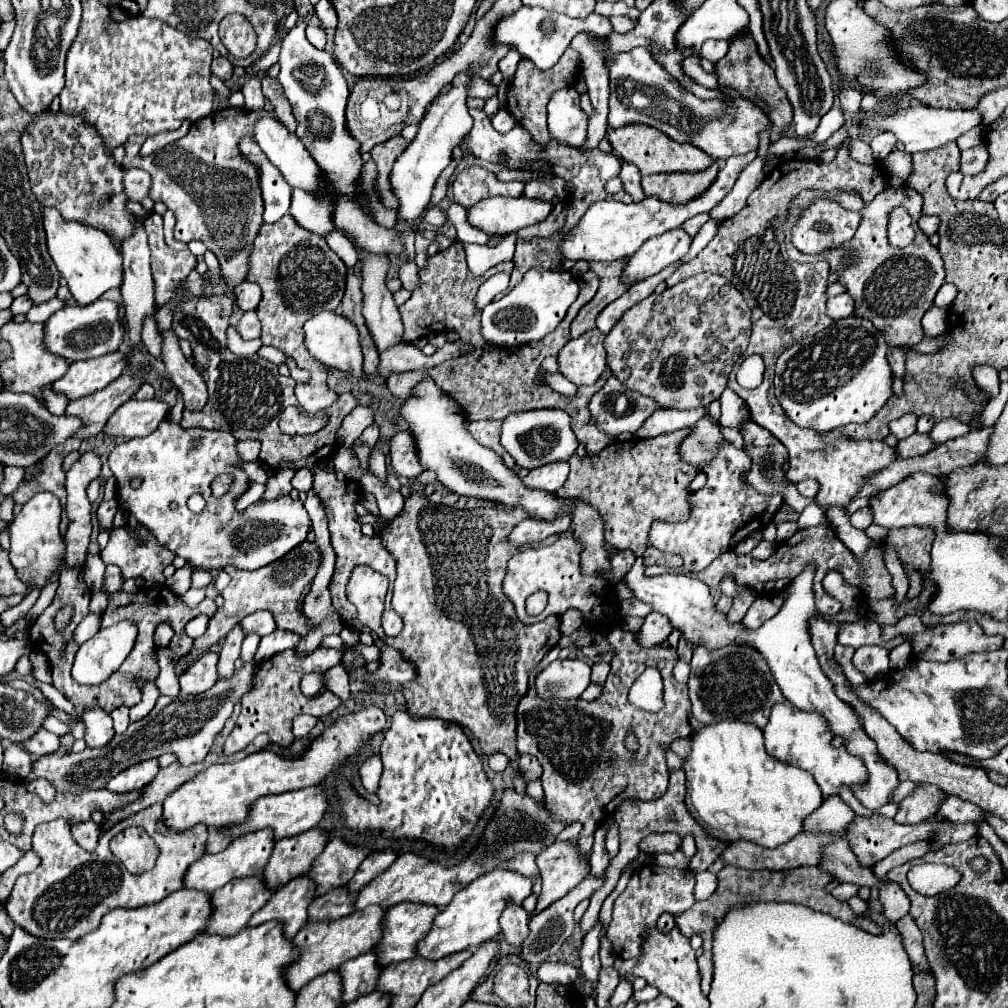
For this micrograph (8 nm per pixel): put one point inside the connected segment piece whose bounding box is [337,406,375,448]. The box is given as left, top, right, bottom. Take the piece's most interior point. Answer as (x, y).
(353, 426)

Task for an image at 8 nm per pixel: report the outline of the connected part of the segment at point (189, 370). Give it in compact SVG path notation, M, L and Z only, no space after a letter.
M173 330L163 334L163 362L165 362L165 368L169 372L171 382L183 394L185 408L191 410L191 412L197 412L197 410L205 408L205 404L207 404L205 380L193 368L193 364L187 362L187 358L183 356L177 340L179 338L173 334Z

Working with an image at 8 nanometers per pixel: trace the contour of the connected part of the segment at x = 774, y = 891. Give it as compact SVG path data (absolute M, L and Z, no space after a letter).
M725 866L723 868L723 884L717 886L715 894L709 900L703 902L695 902L693 908L689 908L689 912L681 912L681 916L675 918L675 924L679 926L679 930L685 936L699 935L703 939L703 955L697 958L699 971L701 975L701 989L704 995L708 995L711 989L713 978L713 964L711 962L711 932L715 928L715 924L725 916L725 912L739 902L797 902L803 906L809 906L813 910L819 912L827 912L843 922L853 922L857 916L853 914L853 910L849 908L847 902L841 902L837 898L833 898L825 886L833 882L833 876L821 868L795 868L795 870L783 870L783 872L773 872L773 870L741 870L737 866Z

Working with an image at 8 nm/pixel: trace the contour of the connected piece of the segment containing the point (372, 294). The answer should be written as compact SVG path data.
M357 248L357 254L359 254L359 262L361 262L361 288L363 288L363 310L361 312L363 312L365 324L375 340L377 350L383 352L395 344L401 344L401 336L403 336L401 314L385 284L385 278L389 272L389 256L373 256L369 252L361 252L359 248Z

